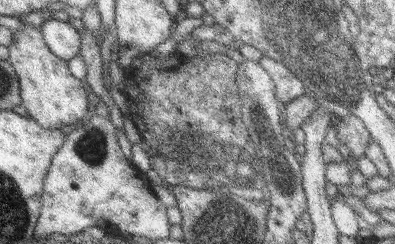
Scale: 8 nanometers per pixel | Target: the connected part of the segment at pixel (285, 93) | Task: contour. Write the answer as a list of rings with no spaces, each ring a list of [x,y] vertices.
[[[263,57],[259,64],[270,75],[275,86],[275,97],[284,106],[291,100],[305,94],[303,82],[292,74],[284,64],[272,61],[272,59],[267,57]]]

